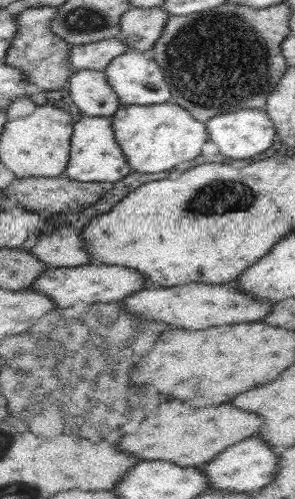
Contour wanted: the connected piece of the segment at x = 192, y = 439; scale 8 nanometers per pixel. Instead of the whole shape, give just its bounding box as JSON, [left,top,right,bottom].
[116,401,263,466]

